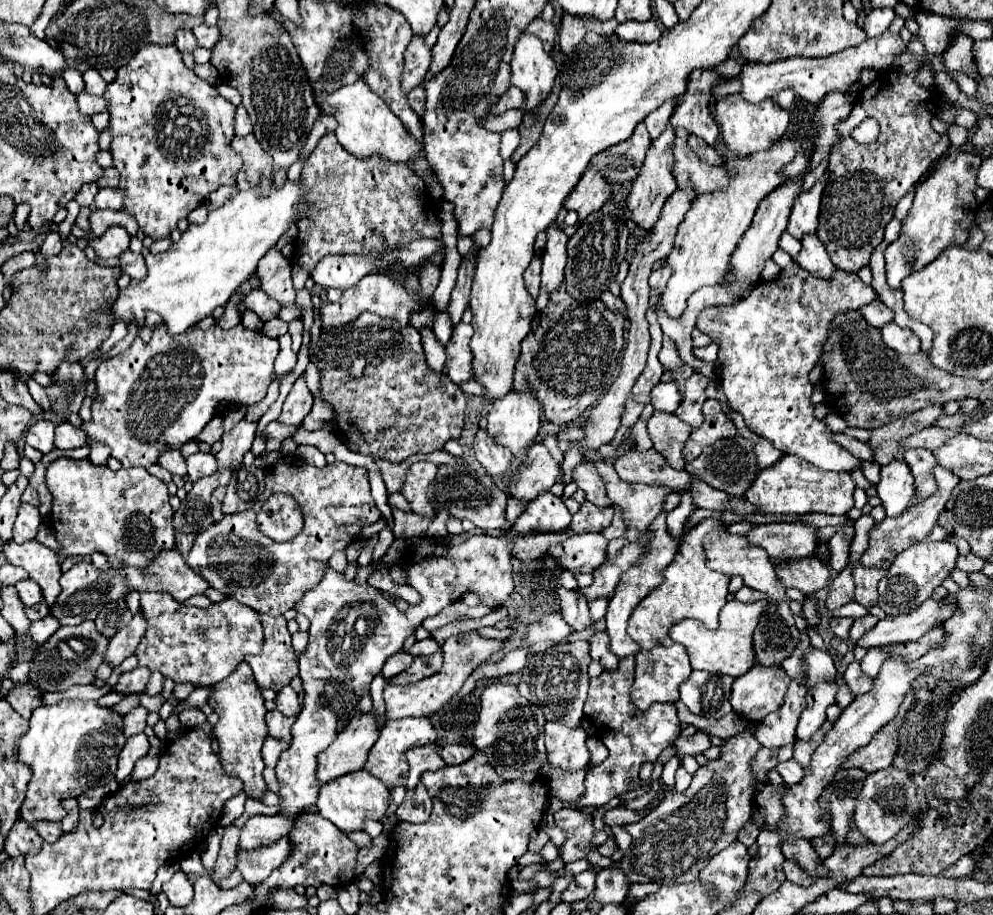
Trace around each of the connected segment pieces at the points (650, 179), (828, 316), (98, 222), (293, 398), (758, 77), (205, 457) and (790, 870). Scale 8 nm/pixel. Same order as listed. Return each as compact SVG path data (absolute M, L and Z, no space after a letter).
M668 123L664 133L656 141L652 141L652 145L648 149L648 155L646 155L642 167L640 167L640 173L638 173L638 177L632 183L632 191L630 191L628 199L626 199L628 207L632 211L632 219L644 229L652 229L654 227L654 223L660 217L664 201L676 191L676 181L672 177L672 165L674 165L672 145L674 145L674 139L676 139L676 129Z
M792 263L780 273L778 279L770 283L756 283L746 299L726 307L708 307L700 313L696 327L712 335L712 341L720 345L718 361L722 365L722 387L728 397L728 403L734 411L738 411L744 417L746 427L750 431L770 439L776 445L776 449L798 455L826 471L852 471L854 467L860 467L862 461L858 461L852 453L834 443L830 427L822 419L816 419L814 405L810 401L814 385L810 383L808 375L820 359L832 317L852 307L860 309L872 299L876 299L874 289L864 285L856 273L836 269L832 279L826 281L812 277L808 271L800 269L800 265Z
M96 209L92 211L90 215L90 225L92 225L92 231L96 237L102 237L106 233L108 227L112 225L122 225L126 227L126 231L134 237L138 233L138 225L136 225L136 217L132 217L132 213L128 213L126 209L120 209L120 211L112 211L112 209Z
M300 375L284 401L282 415L278 417L278 421L286 425L300 425L302 419L310 413L310 409L312 409L312 393L306 385L306 375Z
M884 33L882 37L872 37L862 41L856 47L848 47L832 57L824 59L804 59L804 57L792 57L786 61L776 61L776 63L744 63L742 73L738 75L738 81L742 85L740 97L744 97L750 103L760 103L766 97L774 97L782 89L794 89L802 99L810 103L818 103L824 95L830 91L840 91L846 93L852 83L860 79L862 69L890 69L894 59L906 51L906 45L900 35L896 33Z
M202 451L186 457L186 465L188 465L188 477L190 477L192 483L206 477L206 475L212 475L218 469L214 455L212 453L202 453Z
M786 859L782 869L786 873L786 879L792 883L798 883L798 885L810 885L812 883L812 877L808 873L804 873L804 869L800 869L800 865L796 865L796 861L792 861L792 859Z

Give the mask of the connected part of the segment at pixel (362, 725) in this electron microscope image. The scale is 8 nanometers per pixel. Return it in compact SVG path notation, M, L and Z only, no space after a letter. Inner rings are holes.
M372 713L356 715L348 727L336 733L336 739L318 757L316 779L320 785L346 773L358 771L368 759L370 747L378 739L378 725Z

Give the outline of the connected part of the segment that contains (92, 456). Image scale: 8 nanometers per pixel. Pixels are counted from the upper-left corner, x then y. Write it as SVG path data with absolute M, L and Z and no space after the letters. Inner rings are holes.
M93 440L88 458L95 465L106 465L110 454L111 451L108 446Z

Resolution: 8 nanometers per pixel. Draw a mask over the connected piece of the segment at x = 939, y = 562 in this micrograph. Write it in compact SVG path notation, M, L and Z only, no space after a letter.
M942 539L942 541L918 541L912 547L908 547L904 553L900 553L894 563L890 565L886 577L878 585L880 601L878 605L888 613L888 615L898 615L898 613L910 613L922 601L926 601L934 587L942 583L942 579L954 569L958 557L958 549L952 541Z

